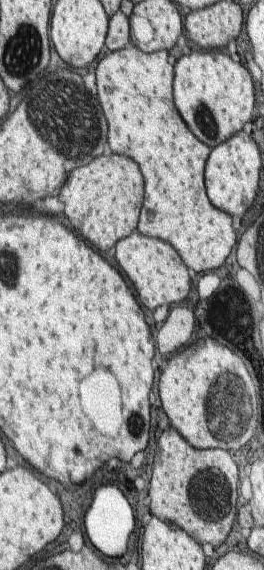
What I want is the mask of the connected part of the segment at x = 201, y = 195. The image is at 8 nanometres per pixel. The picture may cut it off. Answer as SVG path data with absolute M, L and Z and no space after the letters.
M129 44L123 50L105 54L96 68L96 95L108 121L107 149L125 156L133 156L133 160L141 164L141 172L145 176L145 200L141 210L141 224L137 228L143 236L157 236L167 244L172 244L180 253L181 260L184 260L194 273L199 274L220 268L231 248L235 246L237 236L231 216L217 210L216 205L209 200L208 191L205 190L204 172L212 149L201 140L197 140L183 122L173 104L171 84L173 66L169 64L169 54L165 50L149 54Z

